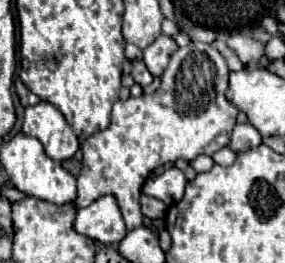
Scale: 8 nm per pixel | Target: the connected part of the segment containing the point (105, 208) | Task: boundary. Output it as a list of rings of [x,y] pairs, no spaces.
[[[100,197],[92,205],[76,213],[72,229],[80,235],[86,235],[104,245],[118,243],[126,233],[126,223],[120,215],[120,209],[114,197]]]

